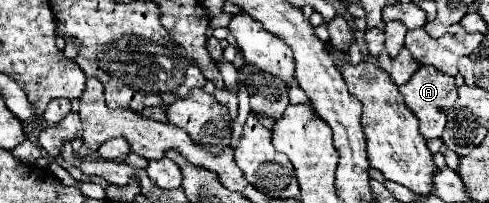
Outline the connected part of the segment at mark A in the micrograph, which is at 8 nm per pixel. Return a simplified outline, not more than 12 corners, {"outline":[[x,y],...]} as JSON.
{"outline":[[421,65],[399,87],[425,139],[443,133],[455,79]]}

